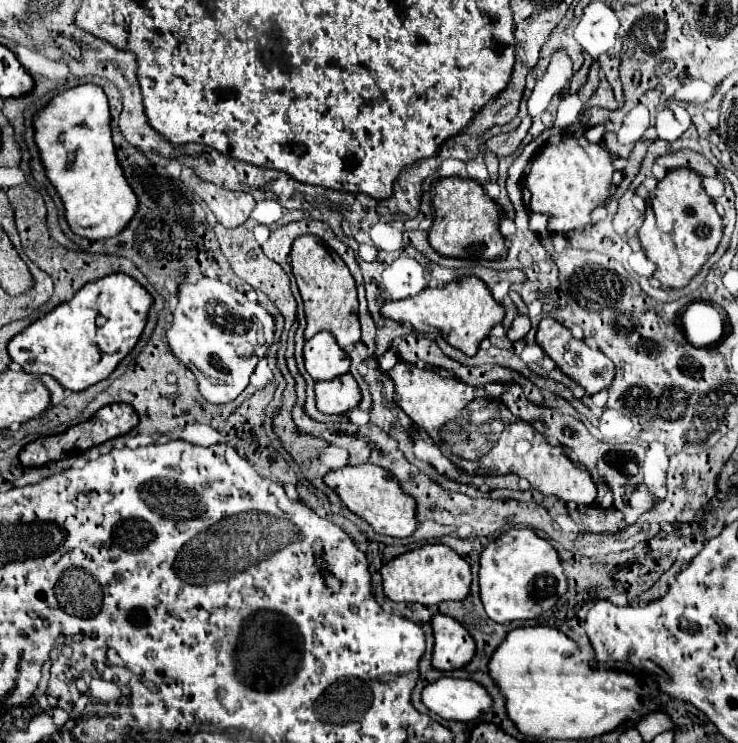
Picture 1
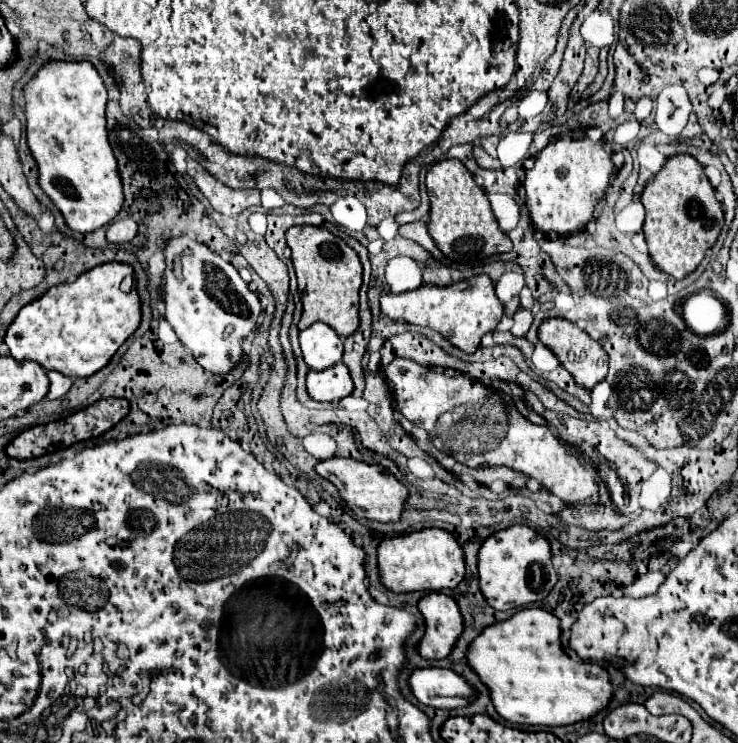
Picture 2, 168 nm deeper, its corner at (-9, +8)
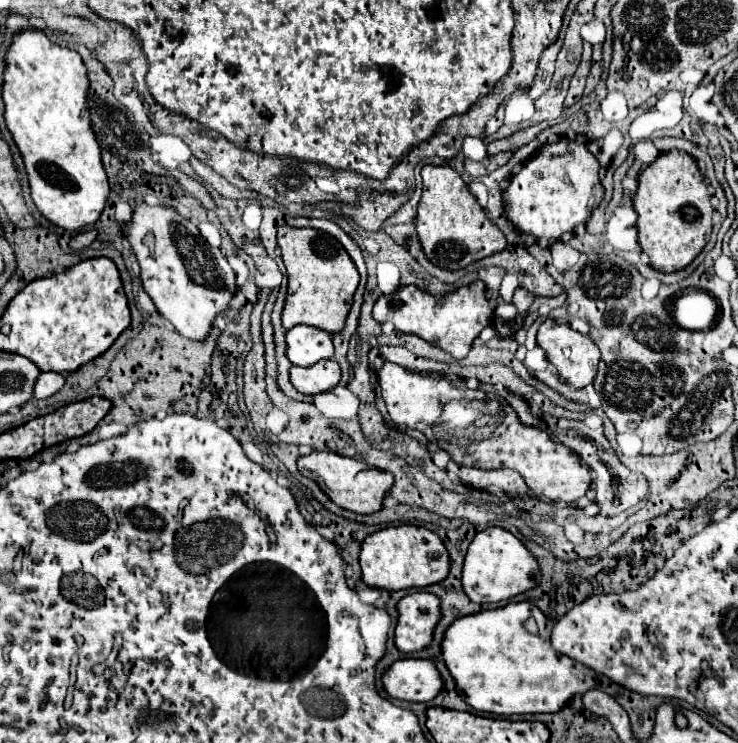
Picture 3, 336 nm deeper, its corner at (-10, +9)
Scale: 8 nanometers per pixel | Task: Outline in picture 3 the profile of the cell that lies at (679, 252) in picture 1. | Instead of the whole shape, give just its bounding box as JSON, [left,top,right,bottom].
[633,150,711,272]

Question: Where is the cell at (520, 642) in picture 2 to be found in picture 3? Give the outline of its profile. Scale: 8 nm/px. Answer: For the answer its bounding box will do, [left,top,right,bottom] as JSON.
[443,602,585,716]

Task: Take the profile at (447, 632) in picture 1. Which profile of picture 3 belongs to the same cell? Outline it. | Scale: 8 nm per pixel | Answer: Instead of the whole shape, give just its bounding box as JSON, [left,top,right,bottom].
[395,592,441,652]

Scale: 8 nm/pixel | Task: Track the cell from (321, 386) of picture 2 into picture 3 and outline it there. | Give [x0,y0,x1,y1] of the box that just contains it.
[291,360,341,396]

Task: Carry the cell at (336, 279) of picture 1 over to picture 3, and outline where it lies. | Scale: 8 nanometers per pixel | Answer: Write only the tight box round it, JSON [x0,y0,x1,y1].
[277,226,359,334]

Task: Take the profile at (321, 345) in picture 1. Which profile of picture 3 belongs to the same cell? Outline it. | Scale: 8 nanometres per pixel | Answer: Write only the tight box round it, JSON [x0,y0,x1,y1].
[287,326,333,366]

